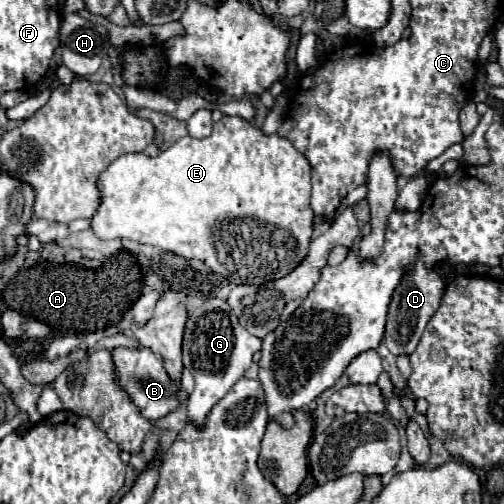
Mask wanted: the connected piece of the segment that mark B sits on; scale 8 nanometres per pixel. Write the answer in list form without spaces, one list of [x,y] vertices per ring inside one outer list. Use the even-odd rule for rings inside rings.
[[[117,348],[117,350],[113,350],[113,358],[117,364],[117,378],[119,378],[121,386],[131,396],[131,400],[141,408],[141,414],[145,418],[159,420],[159,418],[163,418],[179,408],[181,384],[165,372],[161,360],[149,348],[141,348],[141,350]]]

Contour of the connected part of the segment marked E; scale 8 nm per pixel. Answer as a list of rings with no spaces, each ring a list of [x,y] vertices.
[[[223,116],[209,138],[195,140],[185,136],[155,158],[143,152],[119,156],[97,176],[97,188],[101,196],[99,210],[89,222],[101,240],[135,240],[139,244],[159,246],[183,258],[203,260],[213,272],[235,278],[239,284],[277,280],[289,274],[307,256],[313,232],[313,212],[309,208],[311,166],[287,138],[277,134],[263,136],[259,128],[253,128],[247,120],[237,116]]]

